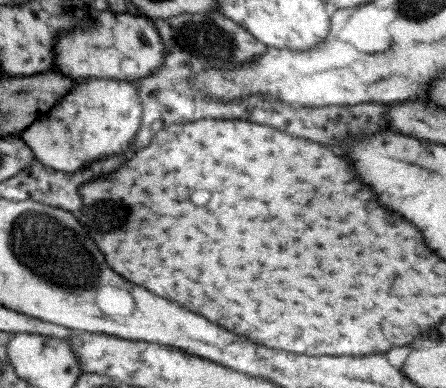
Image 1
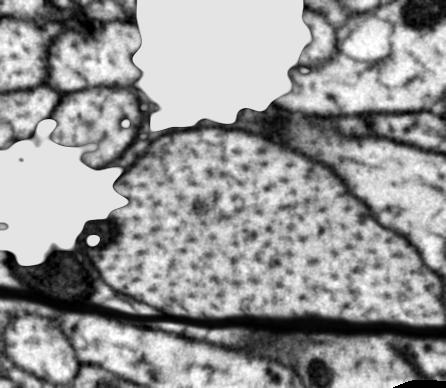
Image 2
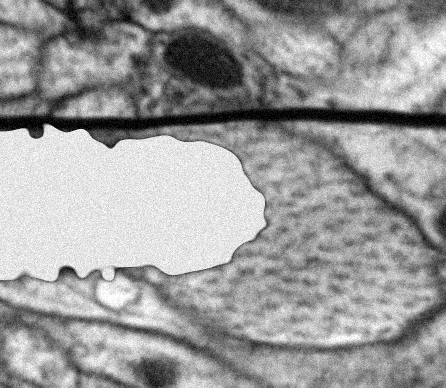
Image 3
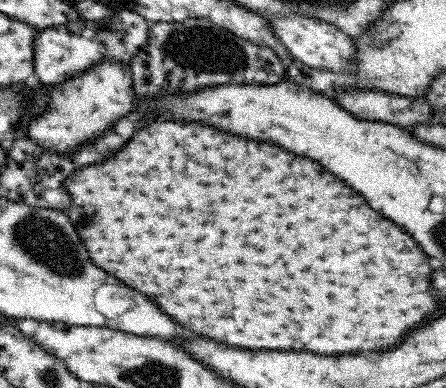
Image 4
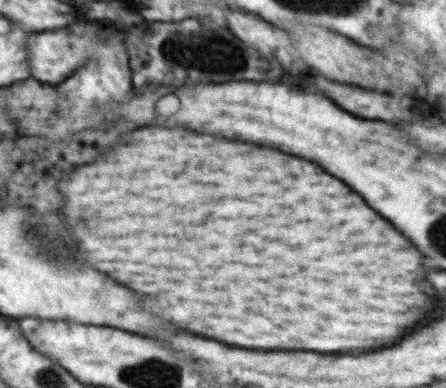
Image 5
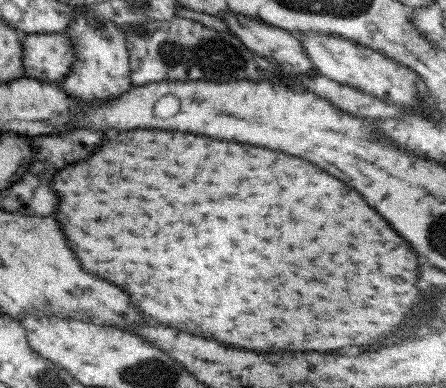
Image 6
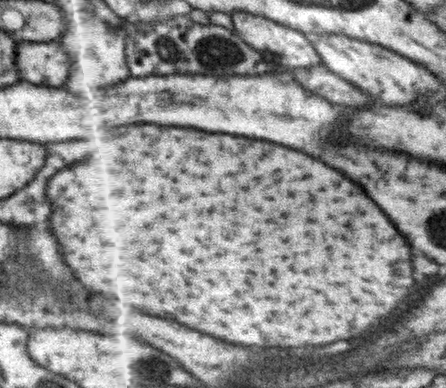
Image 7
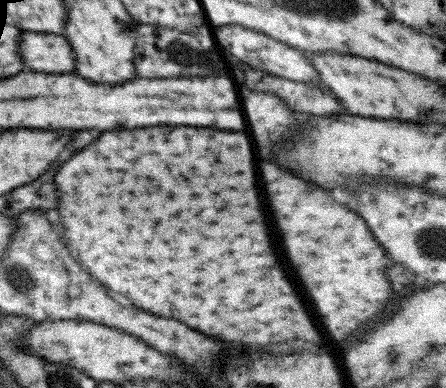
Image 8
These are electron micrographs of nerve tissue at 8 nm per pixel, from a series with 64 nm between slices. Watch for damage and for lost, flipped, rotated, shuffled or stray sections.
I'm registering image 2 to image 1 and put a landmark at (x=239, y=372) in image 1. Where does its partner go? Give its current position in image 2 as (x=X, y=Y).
(x=239, y=352)

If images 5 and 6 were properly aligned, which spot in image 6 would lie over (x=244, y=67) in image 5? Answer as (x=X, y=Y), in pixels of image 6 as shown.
(x=244, y=67)

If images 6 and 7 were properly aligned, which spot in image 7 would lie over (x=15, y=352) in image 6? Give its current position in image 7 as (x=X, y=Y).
(x=15, y=358)

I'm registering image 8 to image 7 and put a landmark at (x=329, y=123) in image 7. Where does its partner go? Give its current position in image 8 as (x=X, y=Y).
(x=314, y=135)

